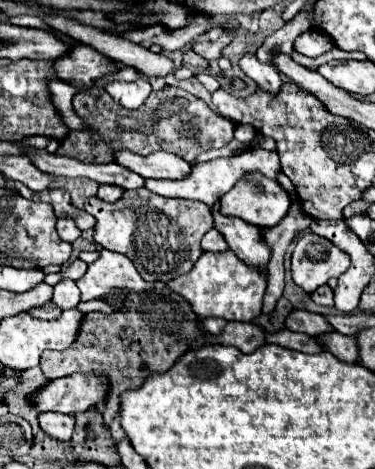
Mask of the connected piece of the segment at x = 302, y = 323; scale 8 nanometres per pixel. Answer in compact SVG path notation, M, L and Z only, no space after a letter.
M294 309L284 325L290 329L290 331L298 331L298 333L306 333L306 335L320 335L320 333L326 333L326 331L332 331L332 327L326 323L326 319L318 313L310 313L310 311L304 311L304 309Z

